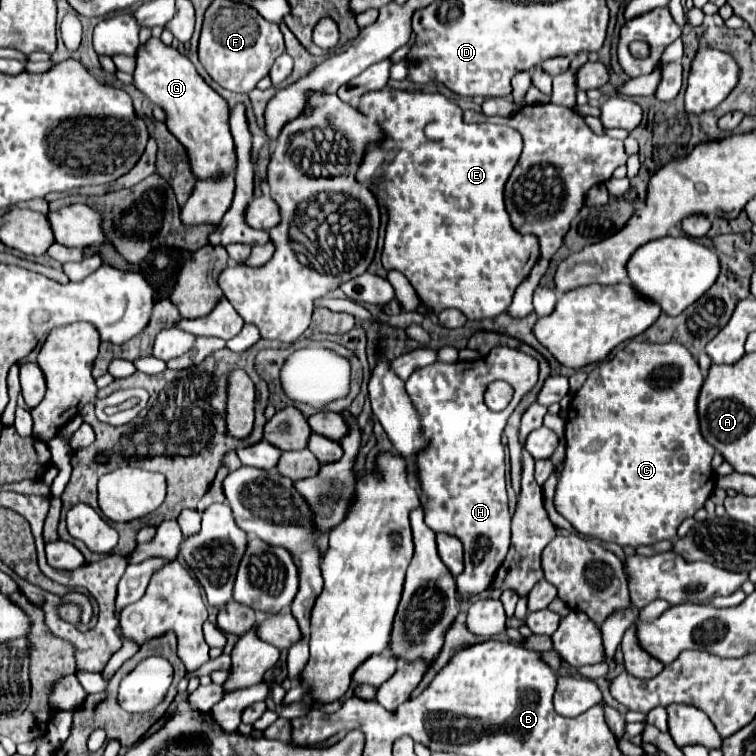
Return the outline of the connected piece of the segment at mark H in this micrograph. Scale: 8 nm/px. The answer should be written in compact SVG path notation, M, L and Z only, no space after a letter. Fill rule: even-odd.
M494 347L488 353L488 357L480 361L434 363L434 365L416 369L406 381L406 391L420 415L422 431L426 431L430 437L430 443L416 457L418 483L424 497L424 523L434 533L450 533L458 537L464 545L464 571L462 575L456 577L460 605L464 605L466 595L482 593L490 585L490 579L494 579L510 547L512 515L508 511L508 497L506 497L505 447L500 443L500 437L506 421L518 405L518 399L522 399L522 395L526 395L536 381L538 381L538 361L510 347ZM498 379L510 383L514 389L512 401L500 413L490 411L482 401L486 387Z

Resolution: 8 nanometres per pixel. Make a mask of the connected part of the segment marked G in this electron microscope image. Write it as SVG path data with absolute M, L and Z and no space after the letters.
M150 37L136 49L136 69L132 73L134 87L142 91L154 105L166 111L170 133L188 149L194 175L208 179L218 171L234 173L234 141L228 127L228 103L198 75L192 61L172 45Z

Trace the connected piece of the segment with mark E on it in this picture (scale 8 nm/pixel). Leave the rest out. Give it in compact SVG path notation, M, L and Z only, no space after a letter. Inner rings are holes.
M384 87L364 93L354 107L364 115L372 115L384 131L382 141L372 143L364 151L356 173L356 179L372 191L378 205L388 213L382 251L384 269L400 271L432 315L454 307L474 321L506 311L516 287L540 257L534 235L514 231L504 209L504 183L522 151L518 131L492 123L468 125L462 121L462 109L442 93L414 93ZM430 123L438 123L436 137L430 137L426 131Z

